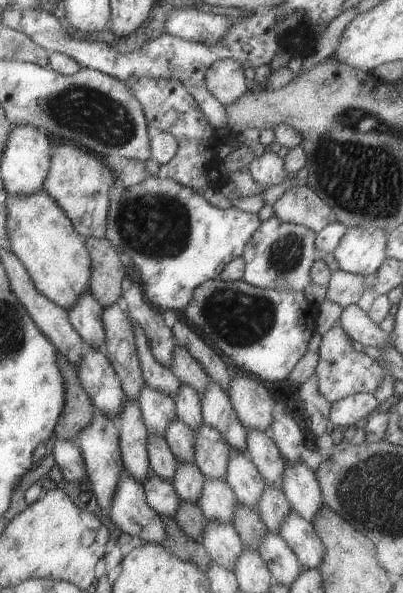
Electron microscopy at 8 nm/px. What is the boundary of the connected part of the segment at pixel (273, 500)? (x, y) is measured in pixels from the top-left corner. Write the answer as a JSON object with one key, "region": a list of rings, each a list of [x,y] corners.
{"region":[[[264,485],[262,494],[258,499],[256,511],[266,530],[278,534],[281,522],[290,509],[291,506],[280,488]]]}

